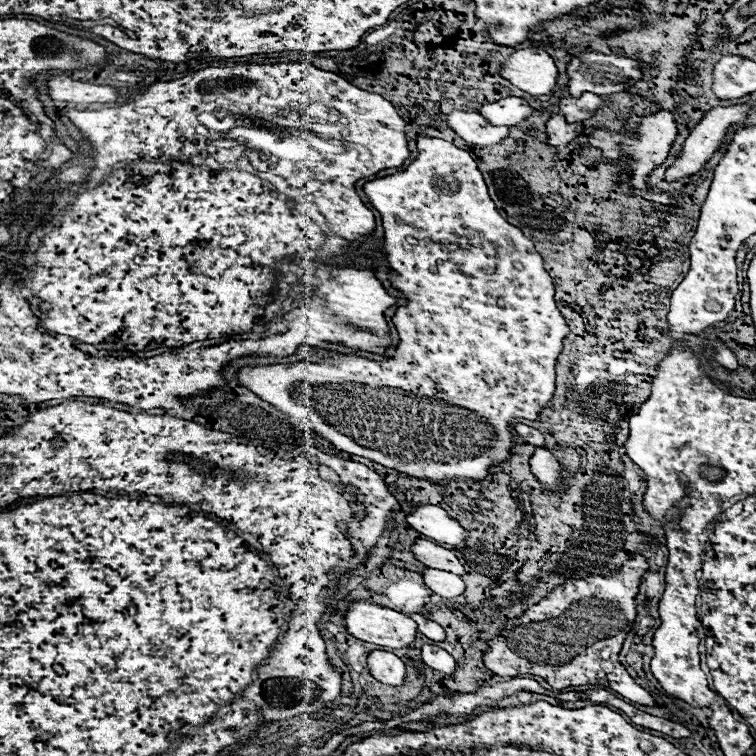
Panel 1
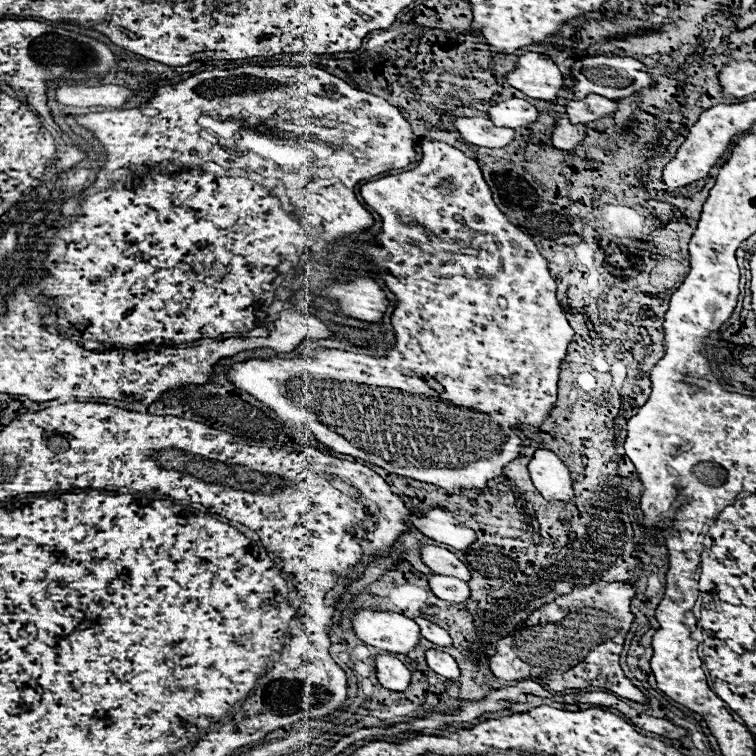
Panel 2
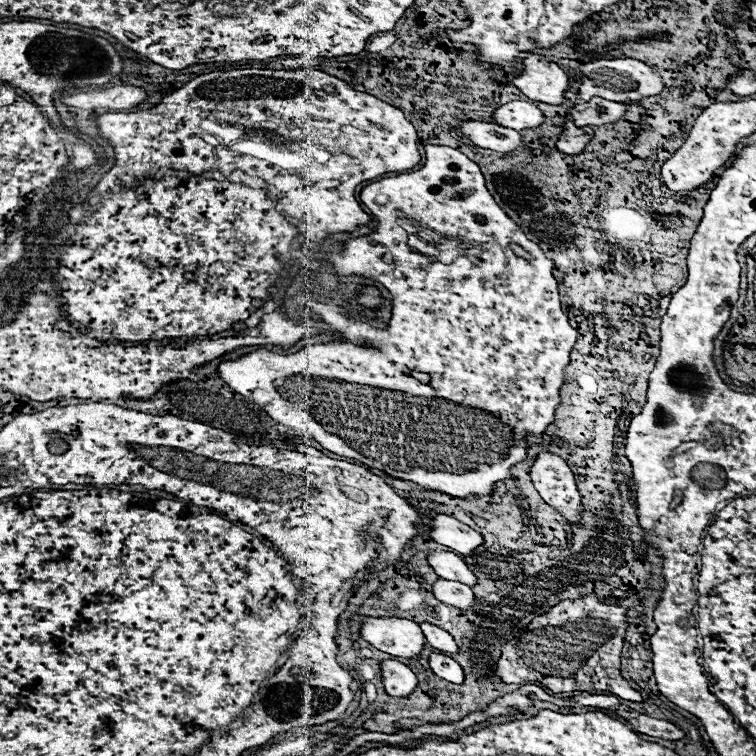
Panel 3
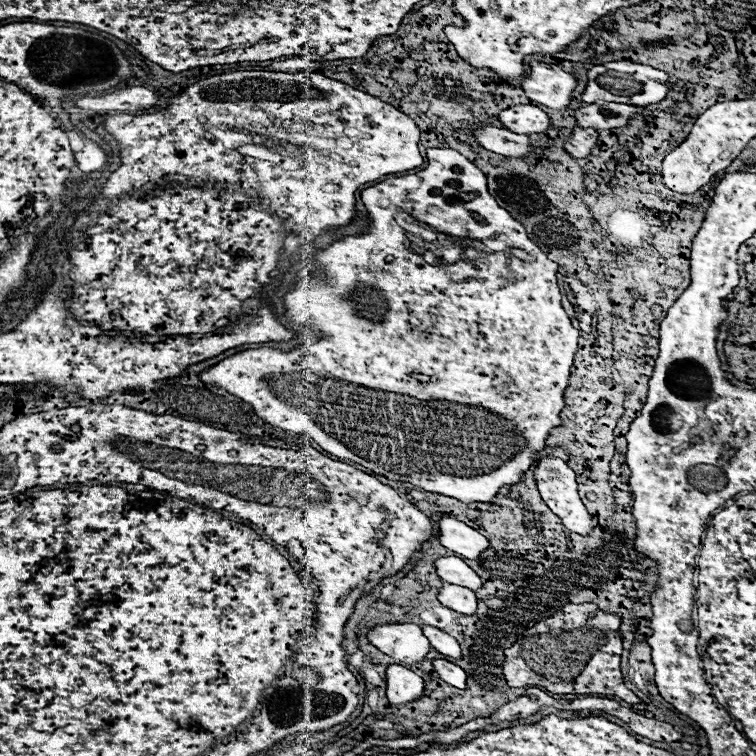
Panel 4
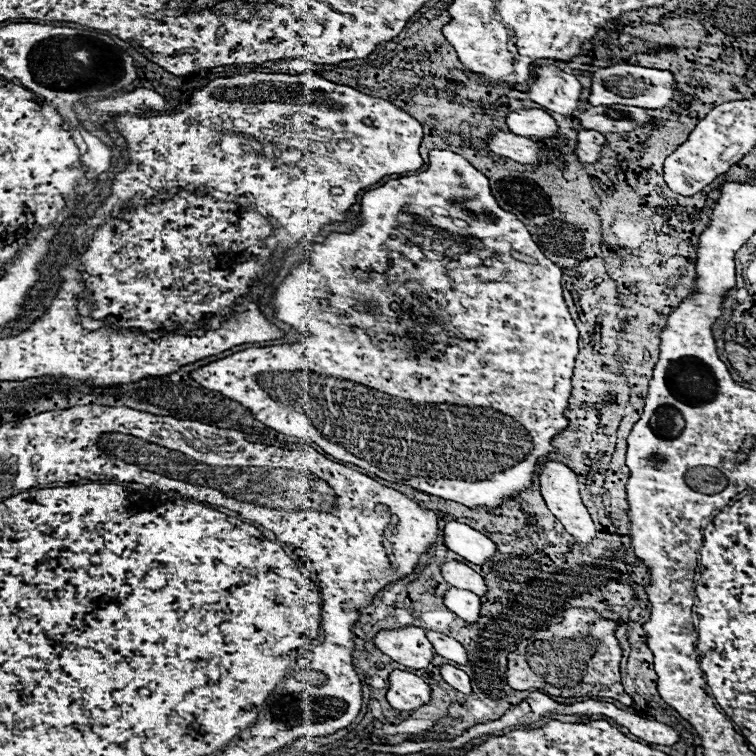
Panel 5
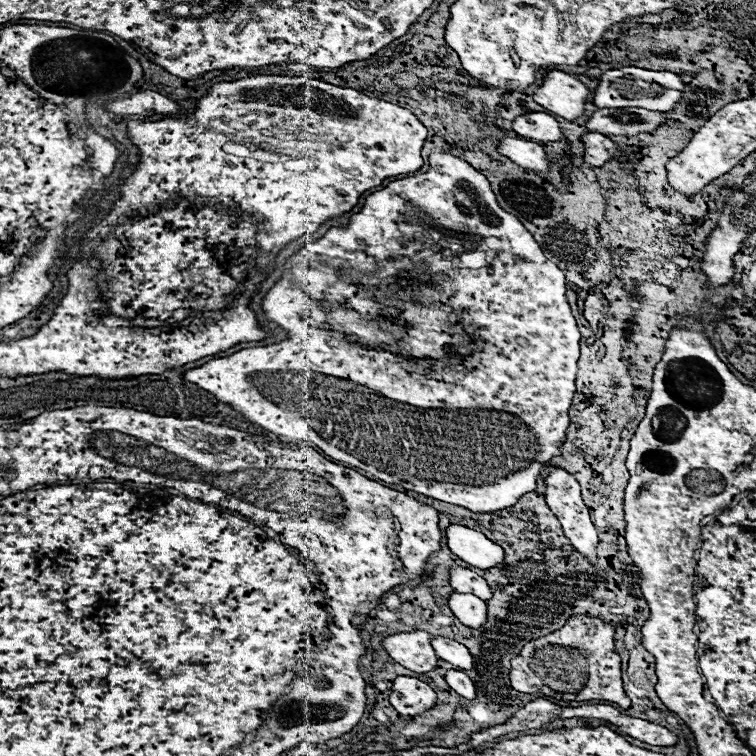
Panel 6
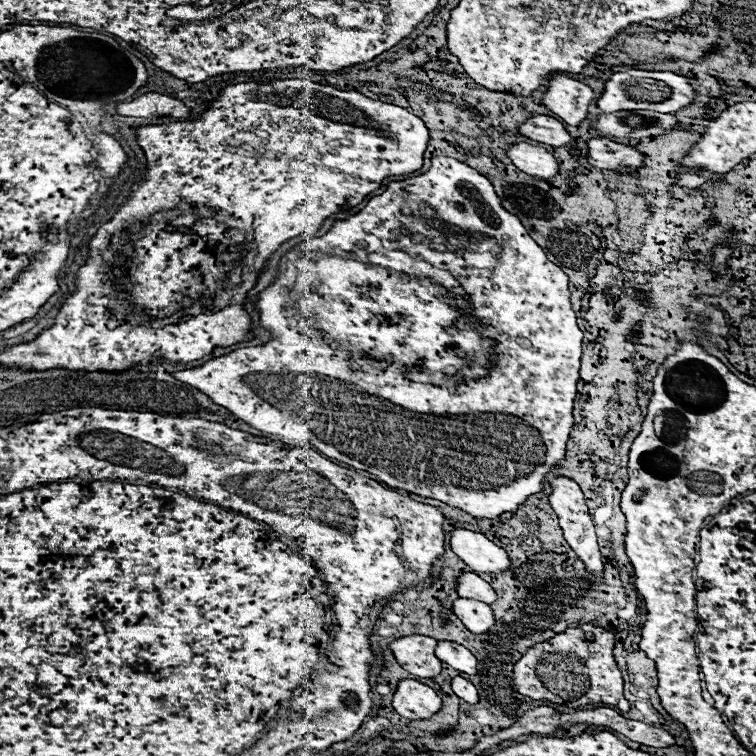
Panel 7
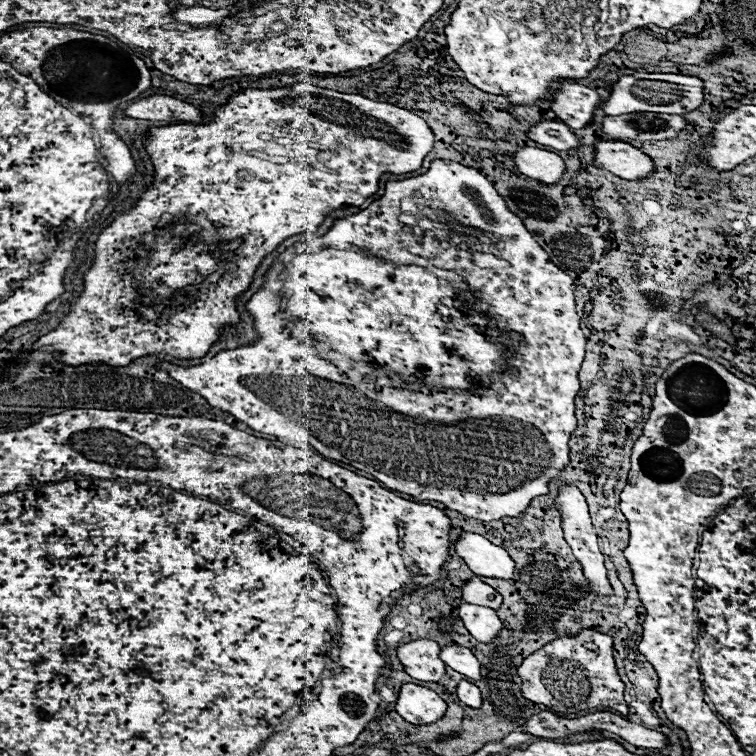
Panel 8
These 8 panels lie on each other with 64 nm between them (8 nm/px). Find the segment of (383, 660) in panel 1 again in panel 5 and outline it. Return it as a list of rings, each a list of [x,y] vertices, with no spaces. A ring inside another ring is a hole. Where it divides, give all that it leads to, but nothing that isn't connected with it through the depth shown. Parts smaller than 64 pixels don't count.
[[[392,670],[386,698],[396,710],[416,710],[418,706],[430,702],[430,686],[412,672]]]

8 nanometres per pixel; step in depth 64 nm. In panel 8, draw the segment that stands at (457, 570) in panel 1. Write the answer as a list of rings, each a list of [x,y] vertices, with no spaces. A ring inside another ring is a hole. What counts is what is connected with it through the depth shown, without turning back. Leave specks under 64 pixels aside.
[[[472,576],[470,580],[466,580],[466,584],[462,586],[462,600],[470,602],[470,604],[488,606],[494,610],[500,608],[500,604],[502,604],[502,596],[492,586],[482,582],[478,576]]]

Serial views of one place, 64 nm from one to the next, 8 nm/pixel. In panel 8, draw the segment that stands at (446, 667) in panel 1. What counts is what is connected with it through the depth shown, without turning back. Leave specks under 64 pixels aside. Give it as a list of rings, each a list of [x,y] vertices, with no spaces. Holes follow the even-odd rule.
[[[460,680],[460,682],[458,682],[456,694],[458,694],[458,698],[460,698],[466,706],[472,706],[472,708],[480,708],[480,706],[482,706],[480,690],[478,690],[472,682],[468,682],[468,680]]]

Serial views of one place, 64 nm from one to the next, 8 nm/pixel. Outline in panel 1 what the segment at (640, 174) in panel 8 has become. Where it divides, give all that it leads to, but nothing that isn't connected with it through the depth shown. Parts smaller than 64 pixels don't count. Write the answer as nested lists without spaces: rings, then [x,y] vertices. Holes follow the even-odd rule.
[[[554,114],[548,122],[546,122],[546,134],[548,134],[548,144],[550,146],[566,146],[568,142],[572,142],[578,136],[578,124],[568,124],[564,120],[564,116]]]

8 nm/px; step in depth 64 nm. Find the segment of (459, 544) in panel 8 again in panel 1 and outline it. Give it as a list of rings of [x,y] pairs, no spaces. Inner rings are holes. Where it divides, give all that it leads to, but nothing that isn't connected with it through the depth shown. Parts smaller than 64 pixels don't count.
[[[418,504],[406,512],[406,522],[418,530],[420,534],[444,542],[444,544],[460,544],[466,540],[466,530],[446,514],[440,506],[434,504]]]

